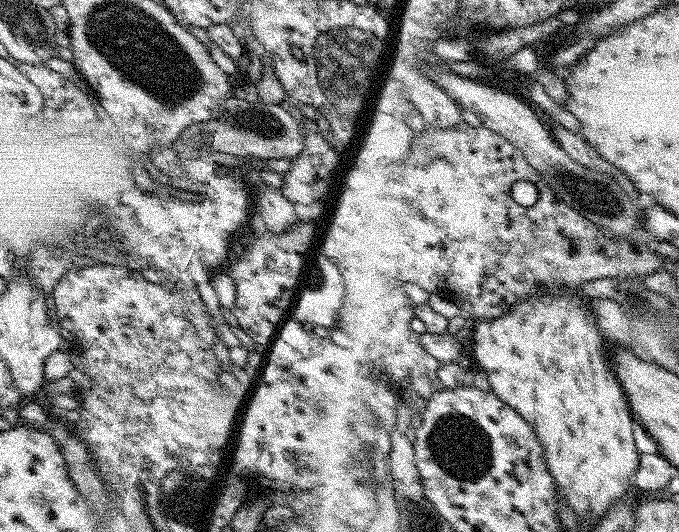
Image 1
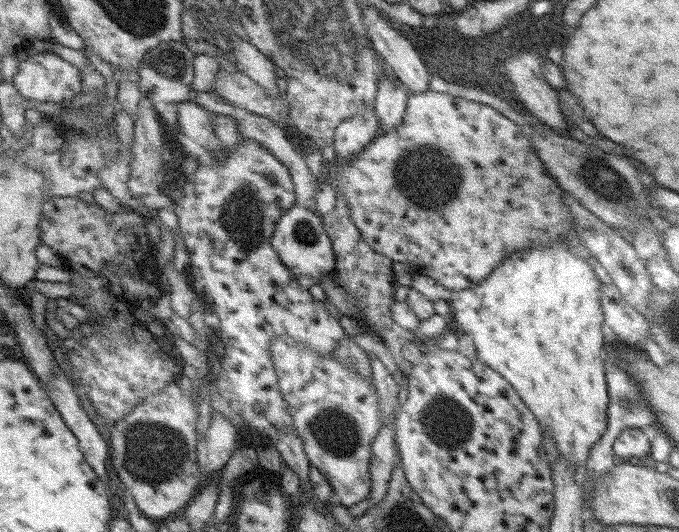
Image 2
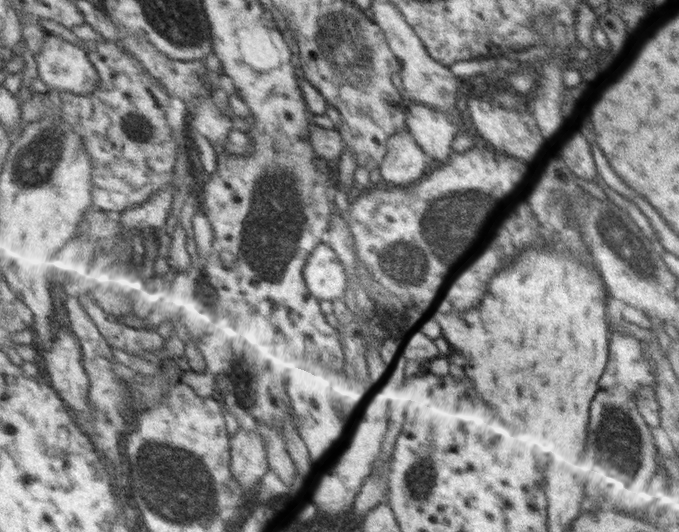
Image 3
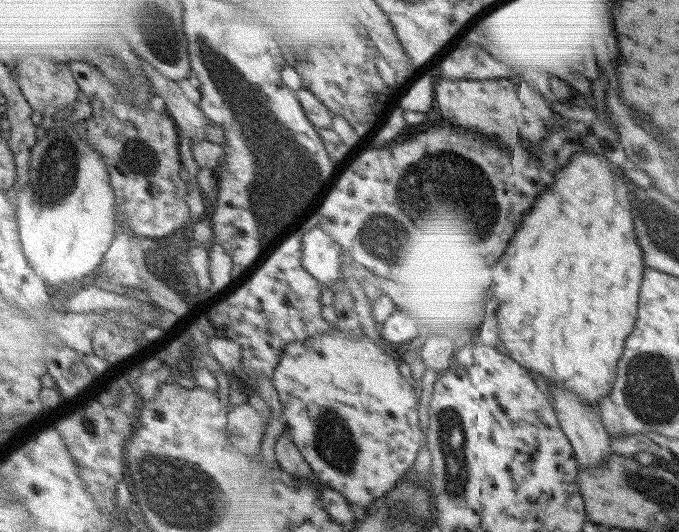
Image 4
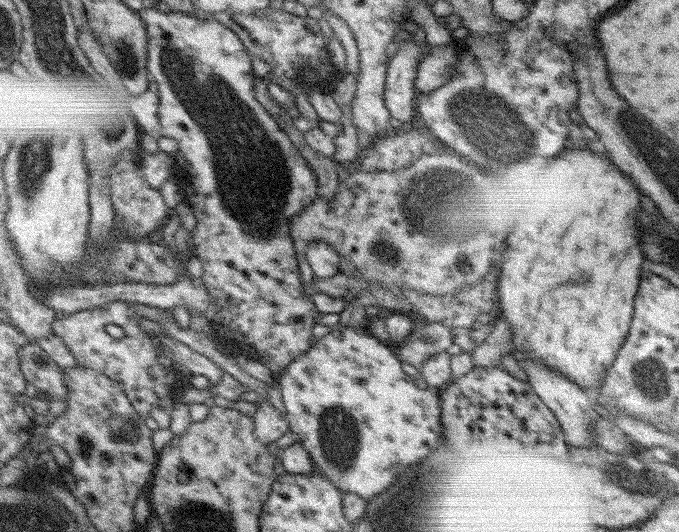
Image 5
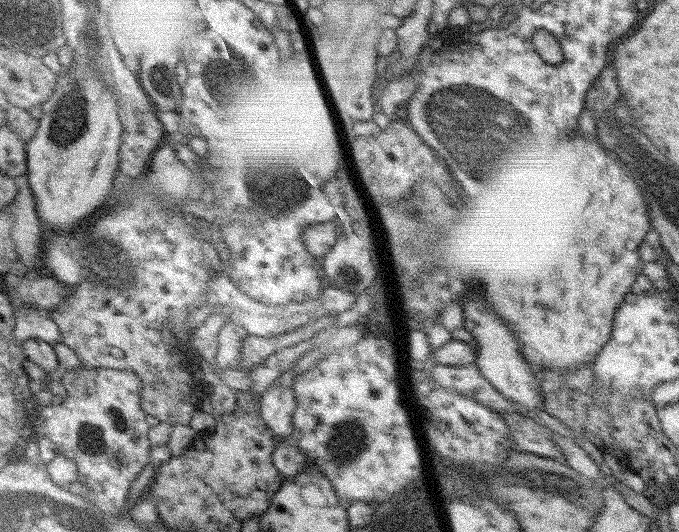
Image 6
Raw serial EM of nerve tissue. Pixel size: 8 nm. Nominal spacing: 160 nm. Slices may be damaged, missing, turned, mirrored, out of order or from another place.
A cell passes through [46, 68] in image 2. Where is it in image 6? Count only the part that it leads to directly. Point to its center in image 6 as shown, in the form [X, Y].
[28, 83]

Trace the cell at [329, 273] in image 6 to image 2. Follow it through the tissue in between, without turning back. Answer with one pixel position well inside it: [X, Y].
[301, 240]

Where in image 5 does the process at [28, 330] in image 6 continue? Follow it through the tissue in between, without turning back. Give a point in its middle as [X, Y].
[36, 321]

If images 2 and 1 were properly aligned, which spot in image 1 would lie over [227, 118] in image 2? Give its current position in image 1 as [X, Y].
[274, 166]

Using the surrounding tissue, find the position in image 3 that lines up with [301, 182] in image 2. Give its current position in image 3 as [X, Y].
[336, 221]

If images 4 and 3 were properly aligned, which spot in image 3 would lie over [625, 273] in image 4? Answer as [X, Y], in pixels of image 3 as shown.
[599, 312]

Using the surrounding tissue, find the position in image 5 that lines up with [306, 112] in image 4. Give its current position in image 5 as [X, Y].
[273, 111]

